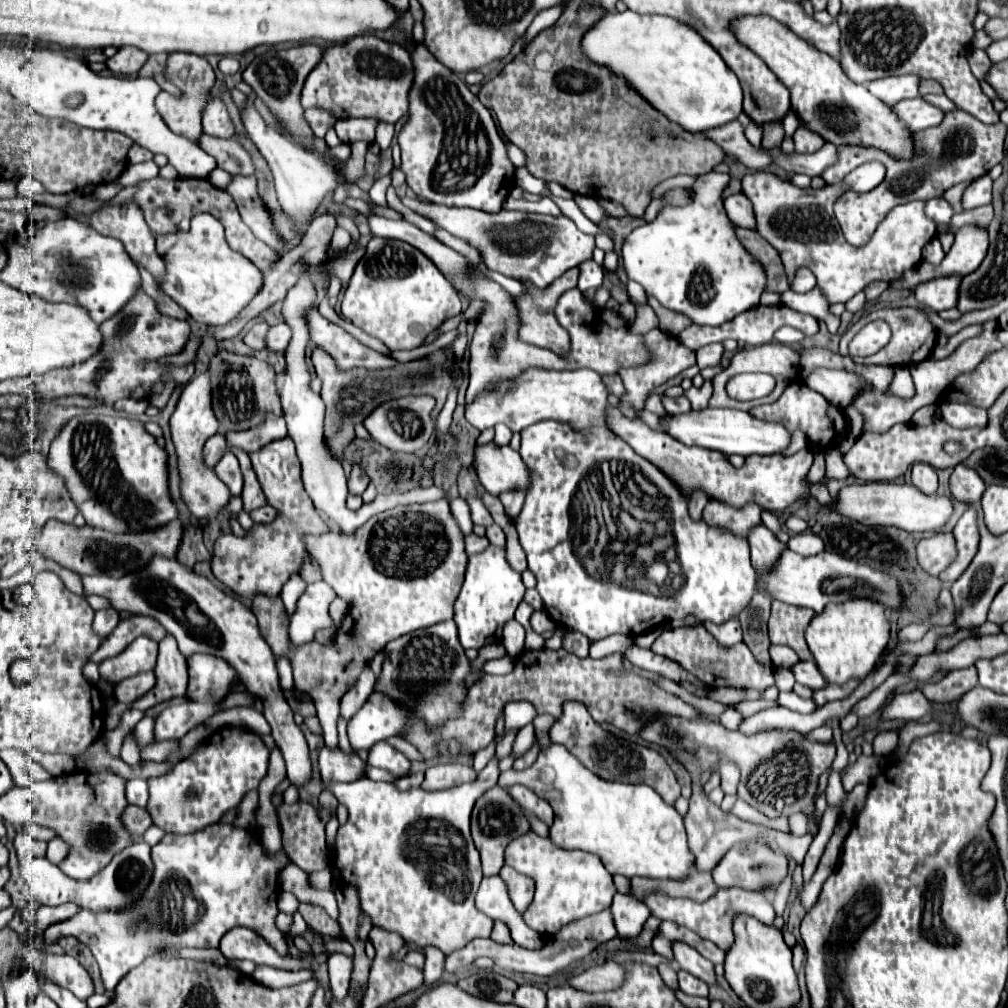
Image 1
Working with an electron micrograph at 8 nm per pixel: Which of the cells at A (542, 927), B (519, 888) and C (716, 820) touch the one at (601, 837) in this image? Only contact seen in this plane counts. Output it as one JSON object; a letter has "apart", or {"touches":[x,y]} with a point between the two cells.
{"A":{"touches":[583,850]},"B":"apart","C":{"touches":[687,842]}}

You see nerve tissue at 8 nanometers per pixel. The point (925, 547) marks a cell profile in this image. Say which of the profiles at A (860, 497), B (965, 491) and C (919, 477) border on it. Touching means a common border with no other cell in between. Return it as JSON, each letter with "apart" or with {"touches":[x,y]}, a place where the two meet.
{"A":{"touches":[937,532]},"B":"apart","C":"apart"}

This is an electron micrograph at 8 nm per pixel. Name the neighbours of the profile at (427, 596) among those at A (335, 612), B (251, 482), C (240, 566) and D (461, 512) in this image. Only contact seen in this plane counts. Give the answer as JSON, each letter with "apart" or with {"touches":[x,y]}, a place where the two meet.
{"A":{"touches":[347,609]},"B":"apart","C":{"touches":[266,596]},"D":{"touches":[454,520]}}

